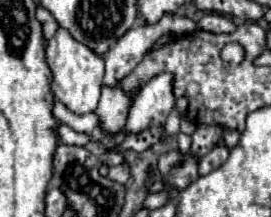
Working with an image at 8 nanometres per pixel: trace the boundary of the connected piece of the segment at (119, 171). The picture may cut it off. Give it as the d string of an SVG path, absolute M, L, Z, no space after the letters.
M121 164L121 166L113 166L113 168L109 168L107 178L113 180L113 182L119 182L119 184L125 184L127 178L129 178L129 166L127 166L127 164Z

